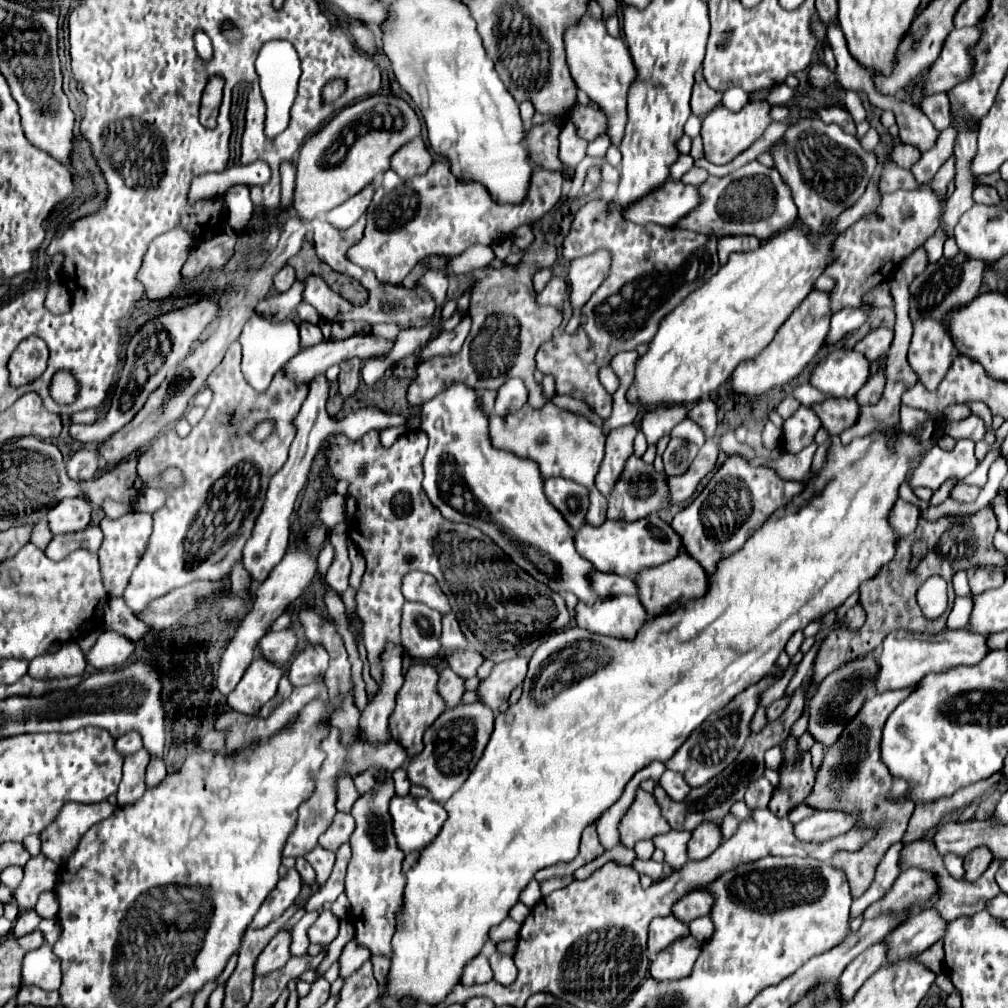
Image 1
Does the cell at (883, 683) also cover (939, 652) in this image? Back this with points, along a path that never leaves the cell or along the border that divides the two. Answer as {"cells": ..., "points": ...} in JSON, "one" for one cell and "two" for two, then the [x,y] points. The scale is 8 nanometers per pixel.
{"cells":"one","points":[[903,673],[938,656]]}

